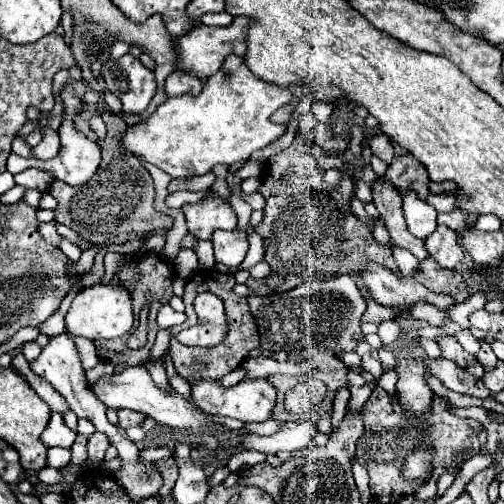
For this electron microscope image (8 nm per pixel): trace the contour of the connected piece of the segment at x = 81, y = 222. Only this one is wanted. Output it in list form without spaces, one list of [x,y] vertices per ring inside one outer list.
[[[102,111],[100,115],[108,127],[108,137],[100,145],[102,163],[94,173],[94,177],[86,185],[78,187],[70,187],[68,183],[62,181],[54,181],[48,187],[48,193],[58,201],[58,207],[54,209],[56,221],[70,227],[84,239],[88,239],[92,245],[98,243],[122,245],[126,241],[136,239],[138,235],[142,237],[148,231],[160,231],[160,229],[168,231],[174,225],[174,219],[170,215],[162,215],[152,209],[154,185],[150,173],[134,155],[124,155],[124,151],[120,151],[120,143],[116,143],[126,123],[118,115],[112,115],[110,111]]]

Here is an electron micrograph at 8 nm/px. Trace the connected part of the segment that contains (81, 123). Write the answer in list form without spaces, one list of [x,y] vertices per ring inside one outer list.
[[[84,111],[75,117],[75,125],[78,130],[84,133],[89,139],[98,141],[96,134],[89,126],[89,120],[92,116],[98,114],[98,111]]]

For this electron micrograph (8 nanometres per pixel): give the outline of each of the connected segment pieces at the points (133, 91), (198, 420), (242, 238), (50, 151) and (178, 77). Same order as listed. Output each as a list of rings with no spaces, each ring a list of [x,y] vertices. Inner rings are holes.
[[[124,55],[116,61],[106,61],[102,67],[108,91],[122,99],[126,113],[146,111],[150,99],[156,93],[154,73],[148,71],[140,59]]]
[[[128,367],[122,373],[114,373],[114,375],[104,375],[100,381],[96,383],[88,383],[88,389],[108,407],[108,409],[132,409],[132,411],[140,411],[146,413],[148,417],[152,417],[154,421],[158,421],[160,425],[172,427],[172,429],[192,429],[192,431],[208,431],[208,427],[212,425],[208,421],[208,417],[204,413],[200,413],[192,403],[188,403],[184,397],[180,397],[178,393],[164,393],[160,391],[148,369],[142,367]]]
[[[214,231],[212,235],[216,263],[238,269],[248,253],[248,237],[244,231]]]
[[[44,131],[44,139],[32,151],[36,159],[52,159],[60,151],[60,139],[56,131]]]
[[[174,71],[172,75],[168,75],[166,79],[166,95],[168,97],[178,97],[178,95],[184,95],[184,93],[200,93],[202,91],[202,81],[184,73],[184,71]]]

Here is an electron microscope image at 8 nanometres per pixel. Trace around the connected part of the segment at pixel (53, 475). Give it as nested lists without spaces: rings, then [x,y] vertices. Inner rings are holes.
[[[48,466],[38,472],[37,477],[40,482],[48,485],[57,484],[62,481],[61,471]]]

